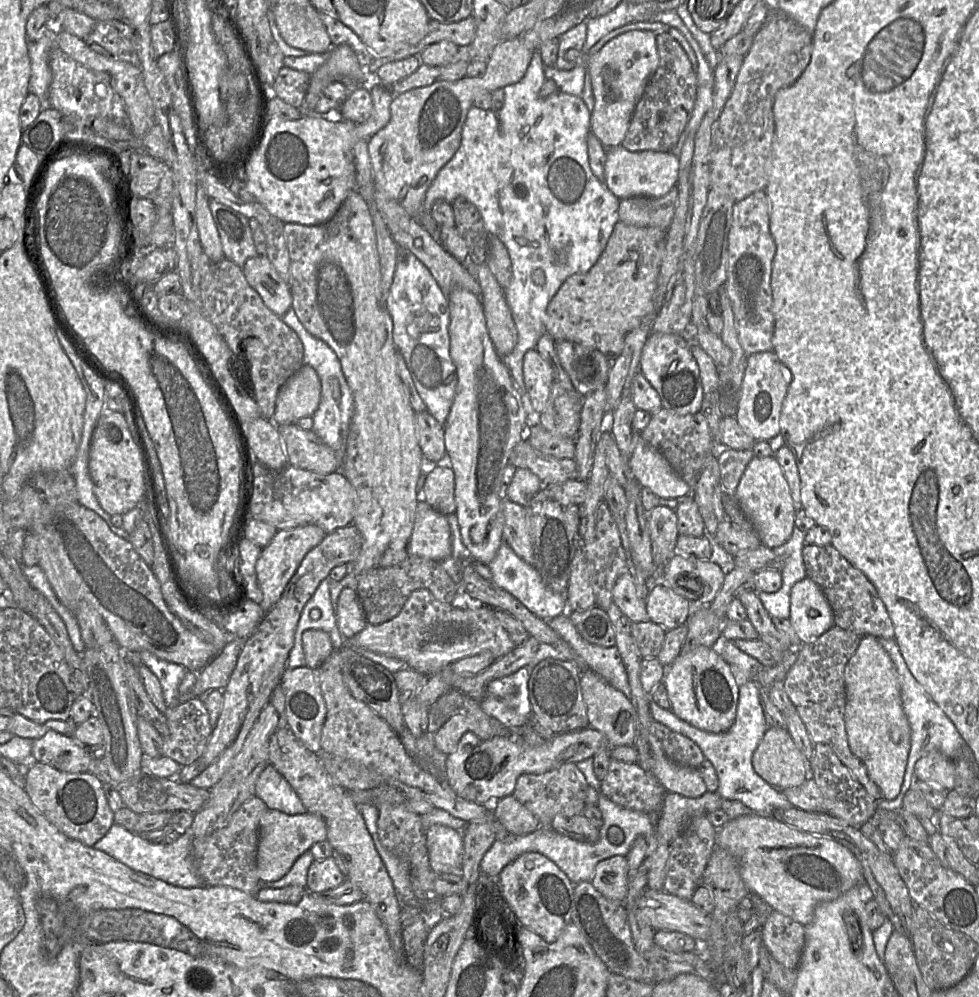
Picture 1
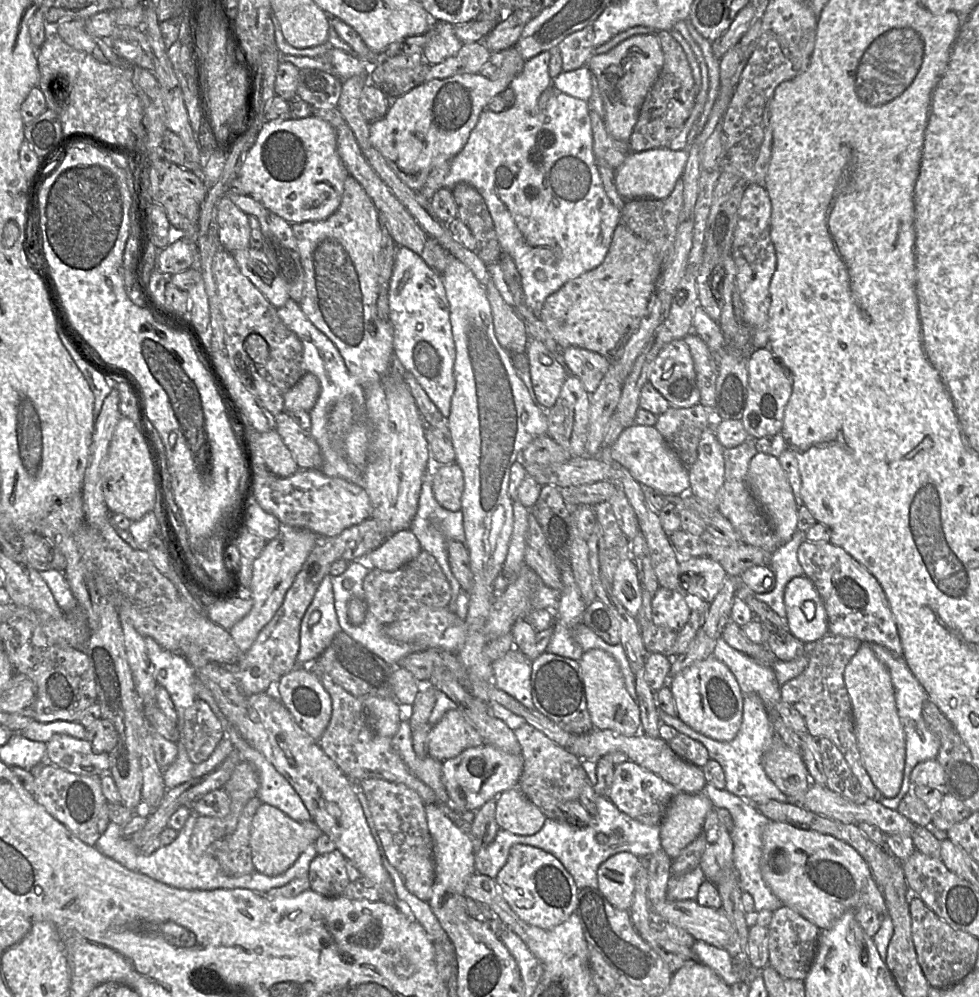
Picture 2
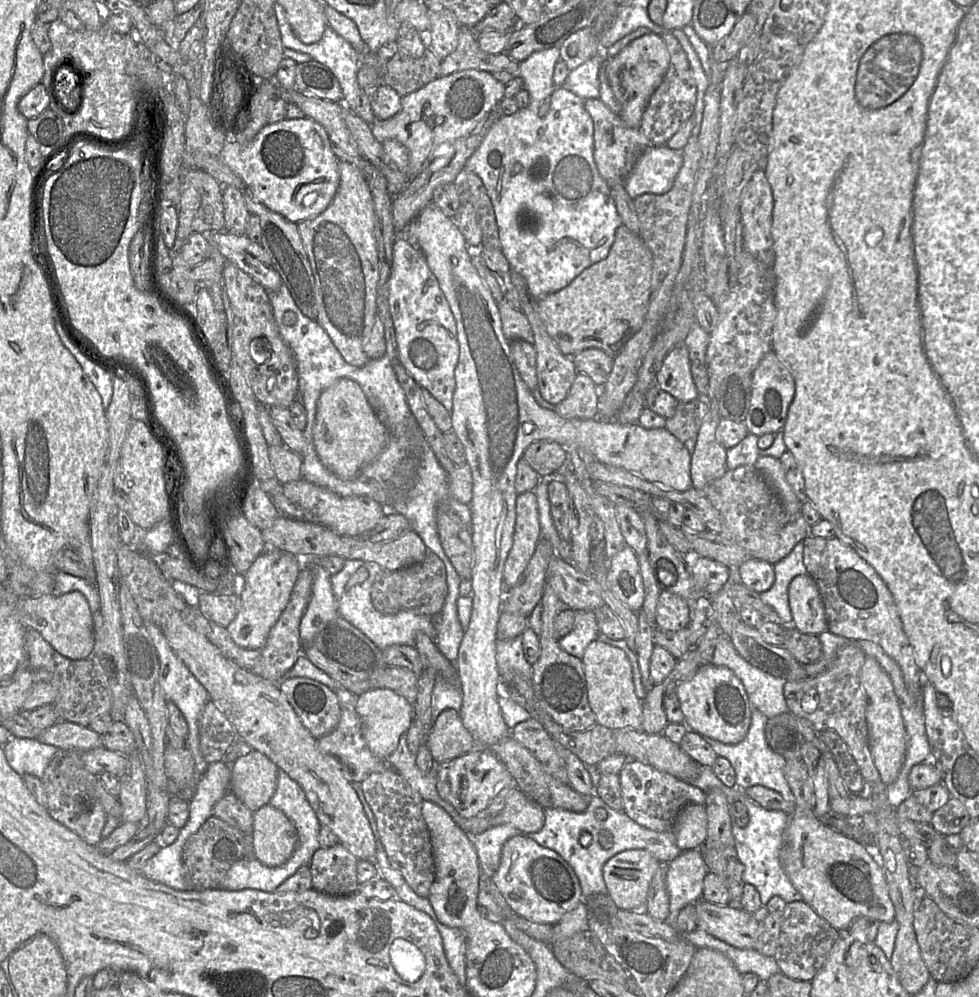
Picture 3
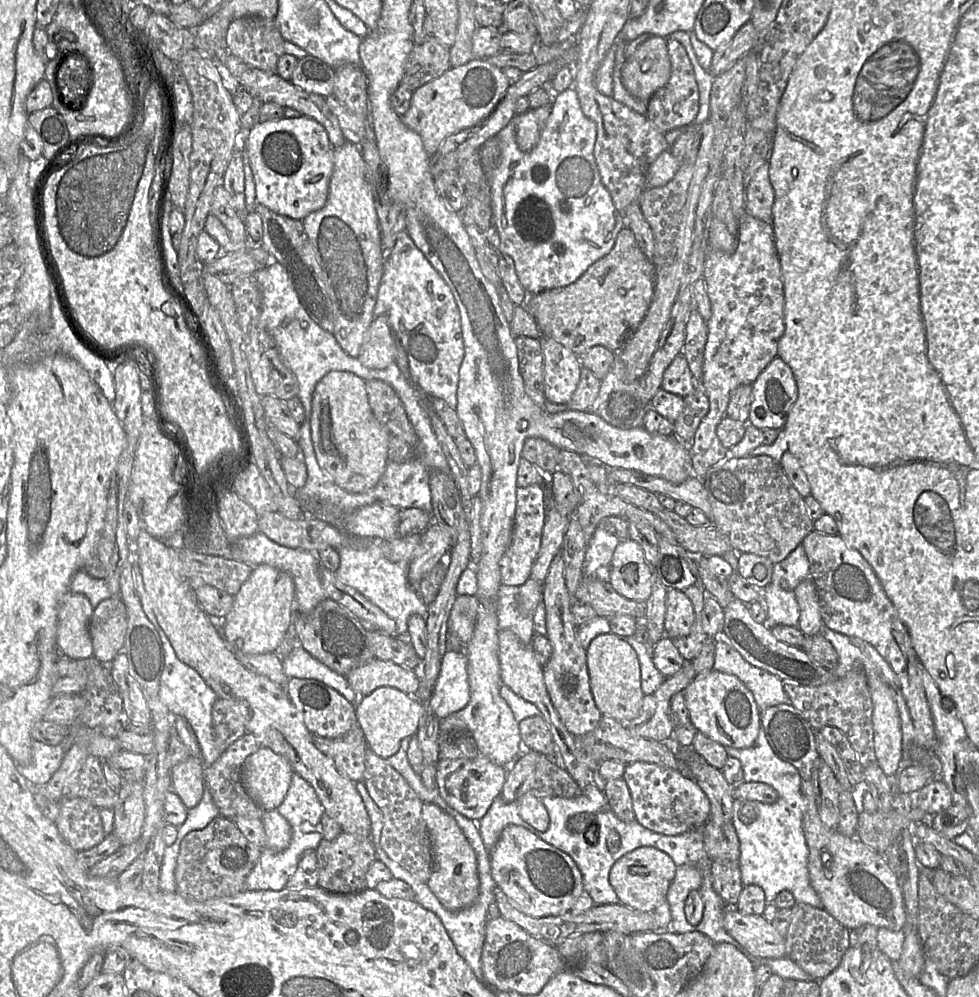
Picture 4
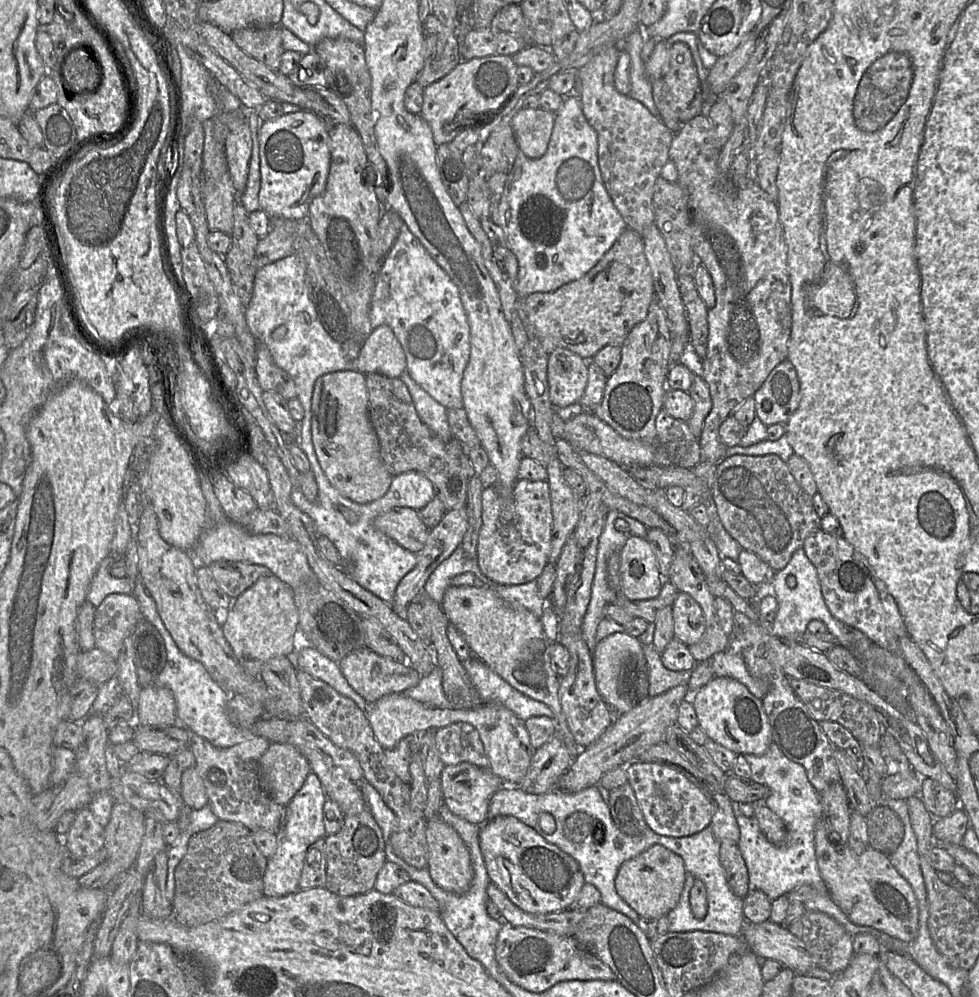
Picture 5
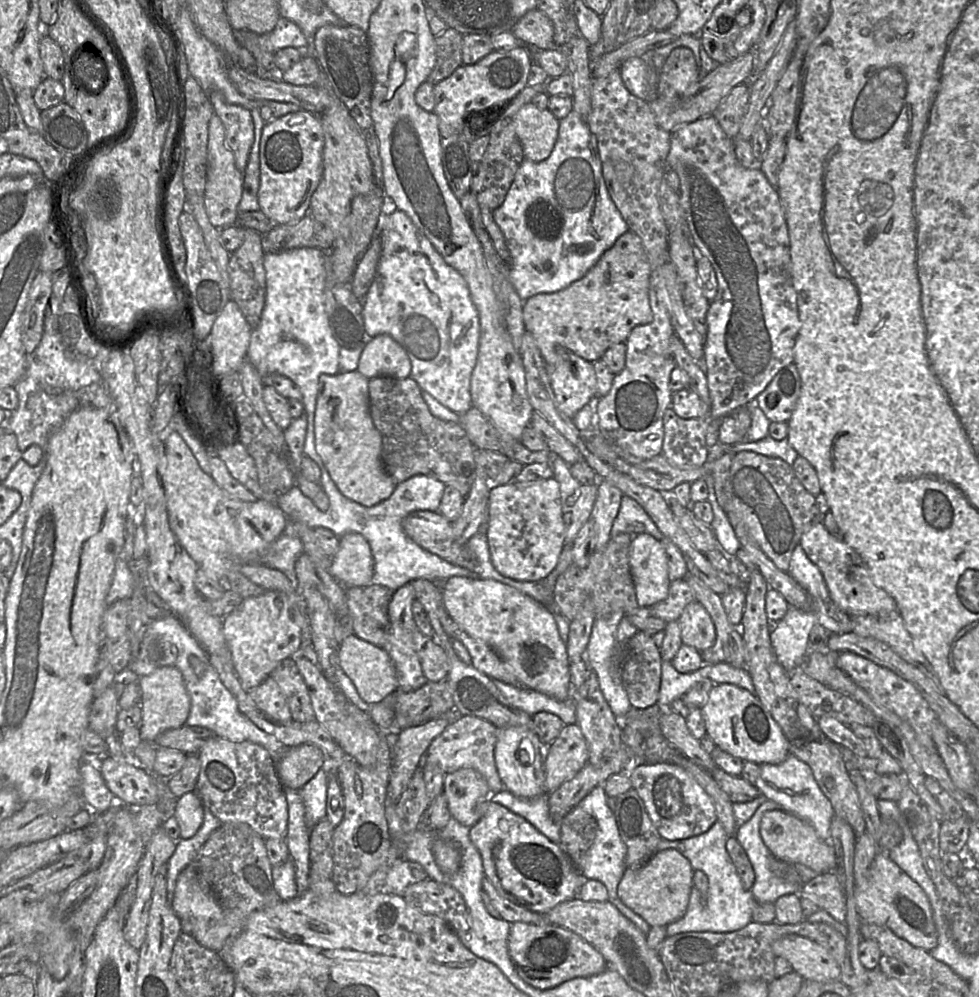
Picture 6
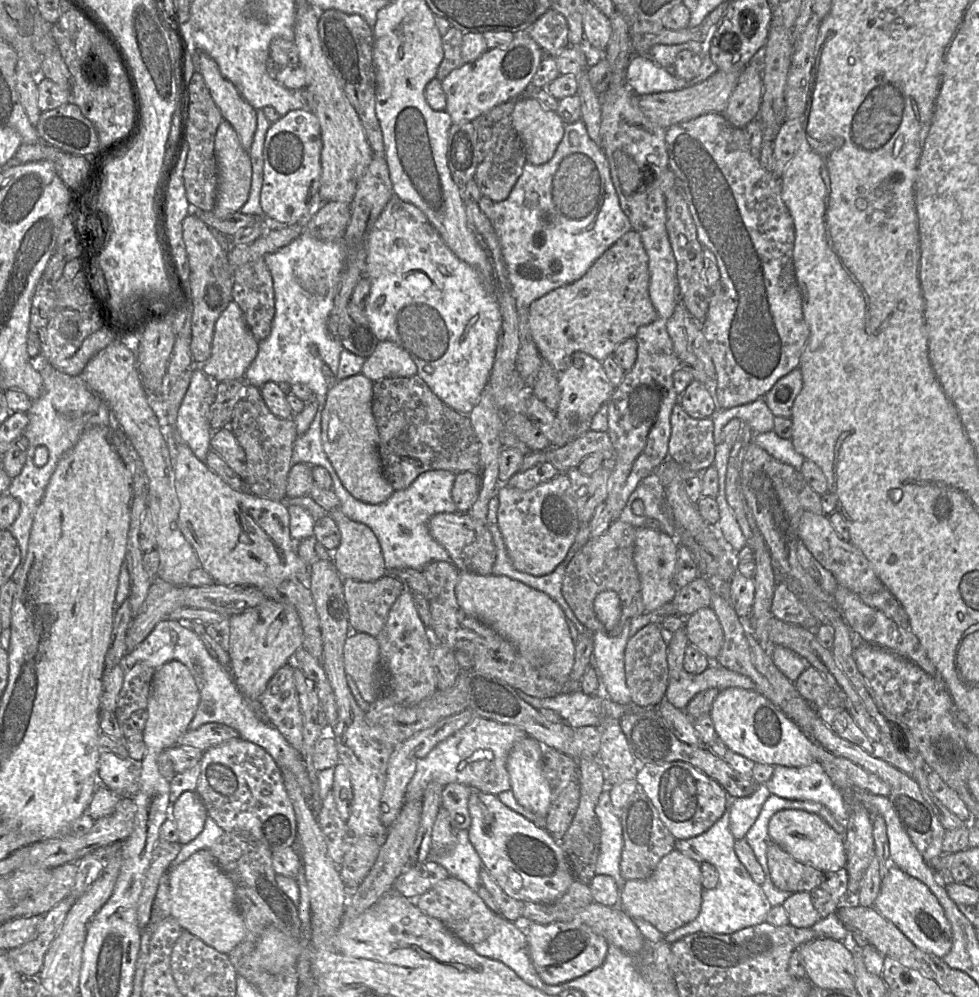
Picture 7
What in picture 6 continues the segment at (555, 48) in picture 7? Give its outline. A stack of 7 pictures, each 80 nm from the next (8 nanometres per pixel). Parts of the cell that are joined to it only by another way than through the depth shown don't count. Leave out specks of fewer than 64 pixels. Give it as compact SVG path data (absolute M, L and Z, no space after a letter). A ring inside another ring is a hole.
M534 9L521 17L510 31L520 44L533 50L549 50L554 46L554 28L550 19Z

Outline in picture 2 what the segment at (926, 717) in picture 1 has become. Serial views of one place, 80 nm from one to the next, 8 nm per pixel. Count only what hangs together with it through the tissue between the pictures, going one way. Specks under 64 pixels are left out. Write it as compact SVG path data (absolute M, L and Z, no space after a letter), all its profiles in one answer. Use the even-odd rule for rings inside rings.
M868 642L872 651L887 667L894 687L896 707L906 737L906 760L904 765L903 781L899 793L893 798L882 797L879 802L893 810L897 810L900 801L910 789L910 776L913 768L922 761L936 759L939 748L939 738L928 728L922 714L923 703L927 700L927 693L923 686L909 669L903 656L897 656L886 647Z

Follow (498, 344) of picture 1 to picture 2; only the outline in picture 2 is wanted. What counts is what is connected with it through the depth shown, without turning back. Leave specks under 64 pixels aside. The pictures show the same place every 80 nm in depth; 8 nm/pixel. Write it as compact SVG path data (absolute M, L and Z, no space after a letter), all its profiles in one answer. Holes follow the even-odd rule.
M492 279L484 287L491 306L494 331L499 344L511 355L526 352L530 337L525 324L504 301Z

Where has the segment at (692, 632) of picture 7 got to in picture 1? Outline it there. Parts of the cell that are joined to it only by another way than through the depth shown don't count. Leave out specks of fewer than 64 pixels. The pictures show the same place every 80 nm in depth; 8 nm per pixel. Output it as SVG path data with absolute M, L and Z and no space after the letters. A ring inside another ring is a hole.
M657 583L645 600L649 621L665 630L675 629L684 624L694 605L672 589Z

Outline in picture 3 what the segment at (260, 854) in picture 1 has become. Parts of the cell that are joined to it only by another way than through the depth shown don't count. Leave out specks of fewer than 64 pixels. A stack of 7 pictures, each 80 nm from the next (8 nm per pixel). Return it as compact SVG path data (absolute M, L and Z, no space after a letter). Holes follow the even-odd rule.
M266 804L253 812L251 841L253 856L265 866L277 867L294 852L297 832L283 812Z

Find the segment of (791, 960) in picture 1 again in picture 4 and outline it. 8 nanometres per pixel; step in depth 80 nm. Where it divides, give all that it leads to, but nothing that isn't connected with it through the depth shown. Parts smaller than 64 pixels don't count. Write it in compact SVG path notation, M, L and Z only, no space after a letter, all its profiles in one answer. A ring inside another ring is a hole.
M796 904L791 908L792 918L785 935L786 957L811 975L812 981L821 981L839 966L851 947L850 930L823 908L807 904Z

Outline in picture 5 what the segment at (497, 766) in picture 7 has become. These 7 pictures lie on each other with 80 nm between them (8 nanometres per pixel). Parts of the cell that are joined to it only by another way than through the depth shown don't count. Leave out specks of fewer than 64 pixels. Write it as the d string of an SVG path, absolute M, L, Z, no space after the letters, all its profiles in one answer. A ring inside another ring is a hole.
M456 722L436 729L435 742L444 765L469 762L490 768L479 732L469 723Z

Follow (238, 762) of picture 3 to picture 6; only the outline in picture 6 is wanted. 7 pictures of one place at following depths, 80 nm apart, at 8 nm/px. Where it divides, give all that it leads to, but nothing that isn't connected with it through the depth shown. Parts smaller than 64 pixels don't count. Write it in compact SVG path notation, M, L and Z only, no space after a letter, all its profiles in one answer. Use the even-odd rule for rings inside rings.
M314 745L288 747L276 765L278 778L283 786L299 791L326 763L323 752Z

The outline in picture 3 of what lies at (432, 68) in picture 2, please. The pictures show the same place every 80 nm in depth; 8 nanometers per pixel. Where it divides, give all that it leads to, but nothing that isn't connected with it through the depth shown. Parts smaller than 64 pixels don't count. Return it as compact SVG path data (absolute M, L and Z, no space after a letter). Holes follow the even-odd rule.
M459 25L458 46L446 56L439 69L439 76L446 76L464 70L481 70L494 72L507 70L517 75L519 63L506 53L488 54L483 52L472 28Z

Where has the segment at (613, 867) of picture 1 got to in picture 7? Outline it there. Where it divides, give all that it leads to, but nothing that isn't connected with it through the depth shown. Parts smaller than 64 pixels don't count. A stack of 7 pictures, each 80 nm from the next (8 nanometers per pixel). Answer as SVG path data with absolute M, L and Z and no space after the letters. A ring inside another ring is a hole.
M673 850L661 858L648 878L625 881L620 902L631 918L644 920L666 935L698 916L702 890L700 864L682 852Z

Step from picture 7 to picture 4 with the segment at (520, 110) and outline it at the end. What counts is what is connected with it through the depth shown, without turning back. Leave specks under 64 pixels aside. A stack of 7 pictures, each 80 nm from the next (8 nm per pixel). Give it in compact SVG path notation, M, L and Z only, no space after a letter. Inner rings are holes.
M545 105L513 117L516 142L522 152L530 152L537 145L550 113L551 106Z

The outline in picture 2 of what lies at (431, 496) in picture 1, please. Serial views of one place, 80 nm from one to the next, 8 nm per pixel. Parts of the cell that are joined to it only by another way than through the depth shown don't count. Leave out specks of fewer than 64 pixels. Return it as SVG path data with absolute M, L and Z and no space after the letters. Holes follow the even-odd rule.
M456 463L442 464L433 479L433 494L437 502L450 511L461 510L464 477Z

